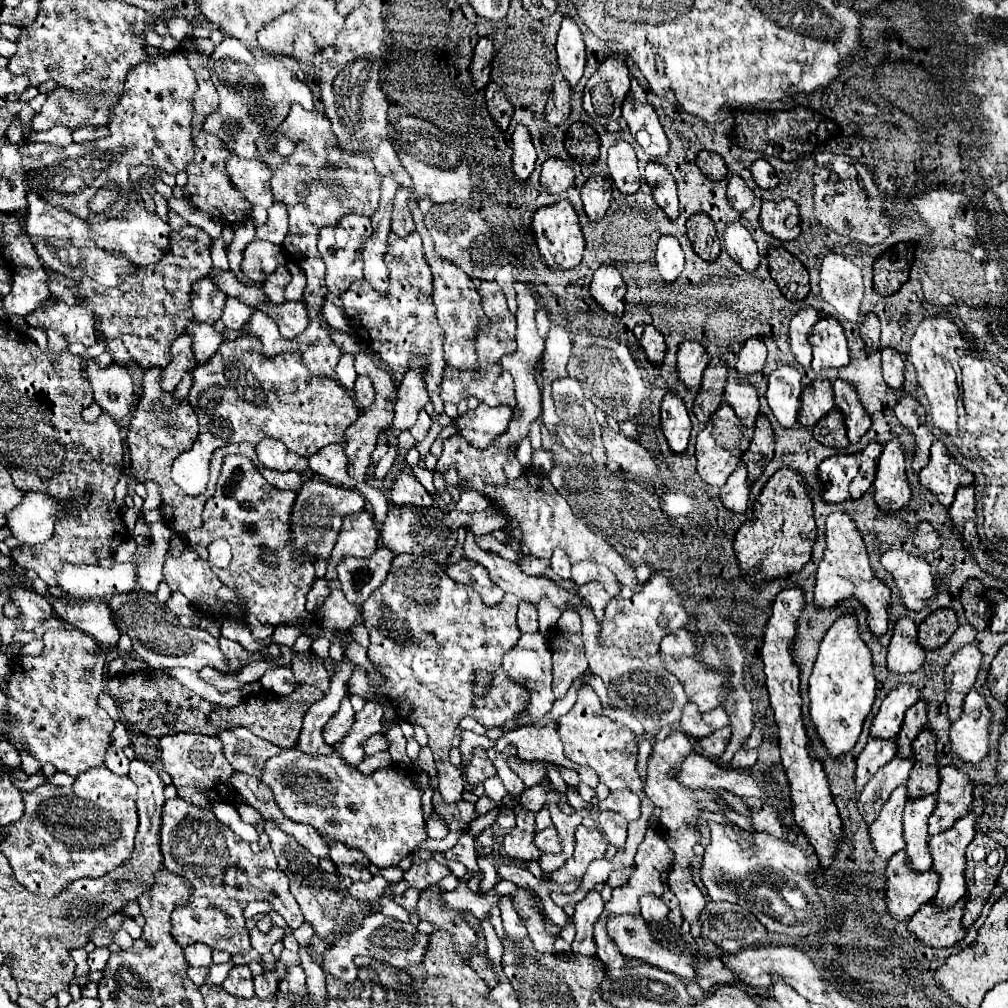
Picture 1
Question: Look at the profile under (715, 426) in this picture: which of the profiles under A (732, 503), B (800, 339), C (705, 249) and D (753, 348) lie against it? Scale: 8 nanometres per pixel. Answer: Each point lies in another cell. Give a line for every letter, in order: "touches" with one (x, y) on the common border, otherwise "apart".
A: touches (729, 476)
B: apart
C: apart
D: apart

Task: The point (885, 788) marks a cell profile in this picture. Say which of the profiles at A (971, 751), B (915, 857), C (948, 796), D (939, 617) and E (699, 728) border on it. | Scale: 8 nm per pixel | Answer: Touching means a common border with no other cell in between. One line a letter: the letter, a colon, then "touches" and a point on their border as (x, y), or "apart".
A: apart
B: apart
C: apart
D: apart
E: apart

